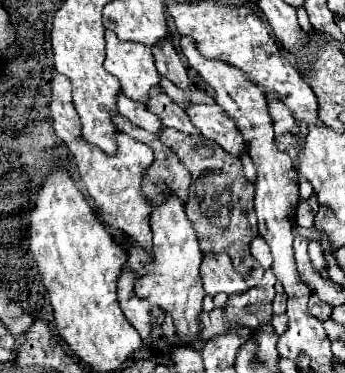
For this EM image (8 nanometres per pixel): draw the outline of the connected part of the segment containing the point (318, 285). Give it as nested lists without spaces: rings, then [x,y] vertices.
[[[295,237],[293,249],[295,249],[295,261],[297,261],[297,271],[299,271],[301,279],[303,279],[315,293],[323,293],[323,289],[325,289],[325,285],[327,285],[329,281],[323,279],[323,277],[319,275],[319,271],[311,265],[309,255],[307,255],[307,239]]]

